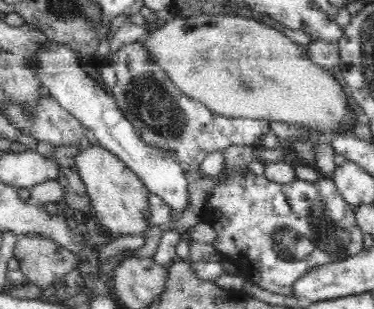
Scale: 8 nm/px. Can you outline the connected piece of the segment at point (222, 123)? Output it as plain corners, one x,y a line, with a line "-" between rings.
148,34
140,35
135,42
124,45
114,58
113,68
116,74
116,83
112,87
114,93
111,93
111,95
117,102
119,109
125,113
126,120
134,127
134,130
145,143
151,144
153,147
166,149
173,156
173,159
180,163
186,175
192,173
202,178
200,164
208,154
218,151
224,152
224,149
233,145
253,146
261,135
271,131
271,123
267,120
228,118
221,114
214,114
200,101
187,97
169,79
168,72
164,71
164,68
160,66
159,60
151,51

